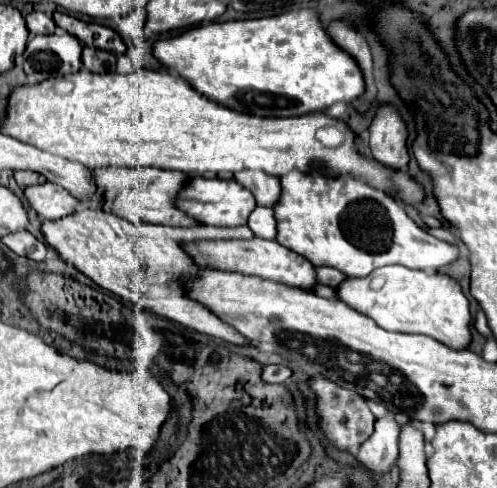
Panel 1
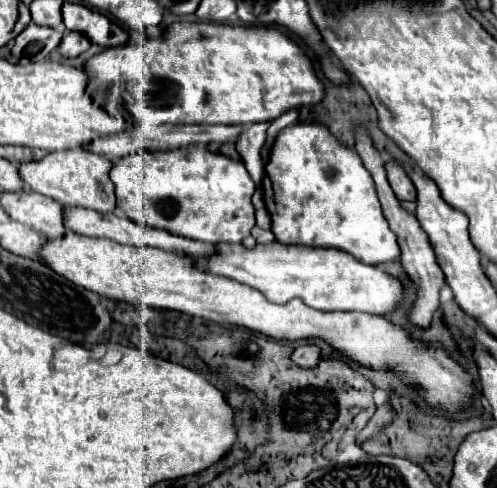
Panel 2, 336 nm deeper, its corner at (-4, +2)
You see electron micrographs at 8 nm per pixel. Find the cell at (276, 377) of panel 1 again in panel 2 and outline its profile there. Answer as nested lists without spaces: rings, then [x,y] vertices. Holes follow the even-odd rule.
[[[315,344],[297,346],[293,352],[293,362],[297,362],[299,366],[305,366],[305,368],[315,366],[319,360],[321,360],[321,348]]]

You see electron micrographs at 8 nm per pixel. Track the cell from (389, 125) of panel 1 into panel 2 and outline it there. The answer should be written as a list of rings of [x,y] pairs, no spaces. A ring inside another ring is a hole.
[[[389,160],[385,164],[385,168],[387,168],[387,178],[389,178],[389,184],[391,184],[395,196],[399,200],[415,200],[415,196],[417,196],[415,186],[413,186],[411,178],[407,176],[407,172],[403,170],[403,166],[395,160]]]

